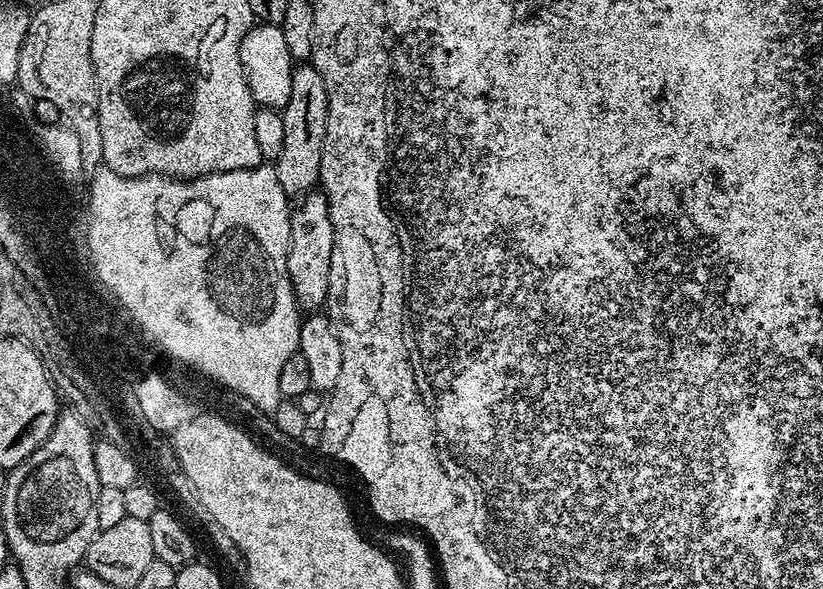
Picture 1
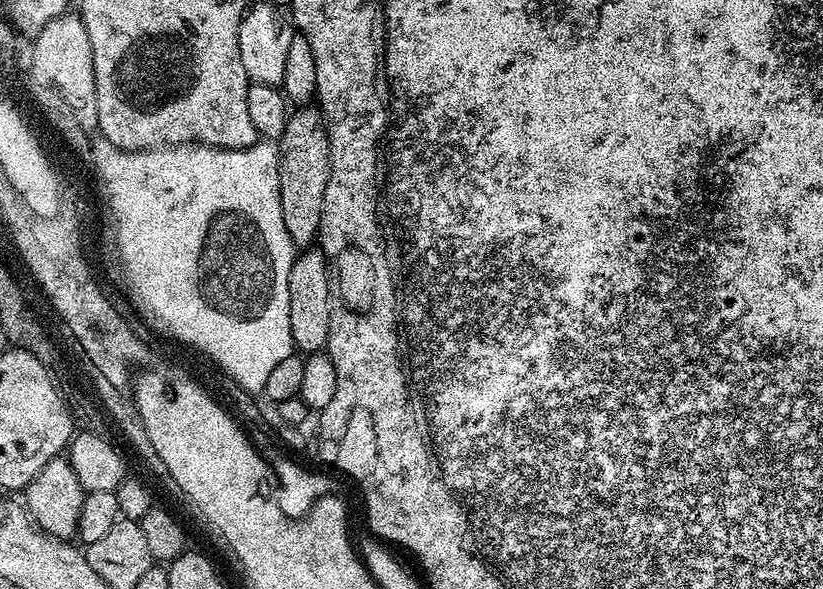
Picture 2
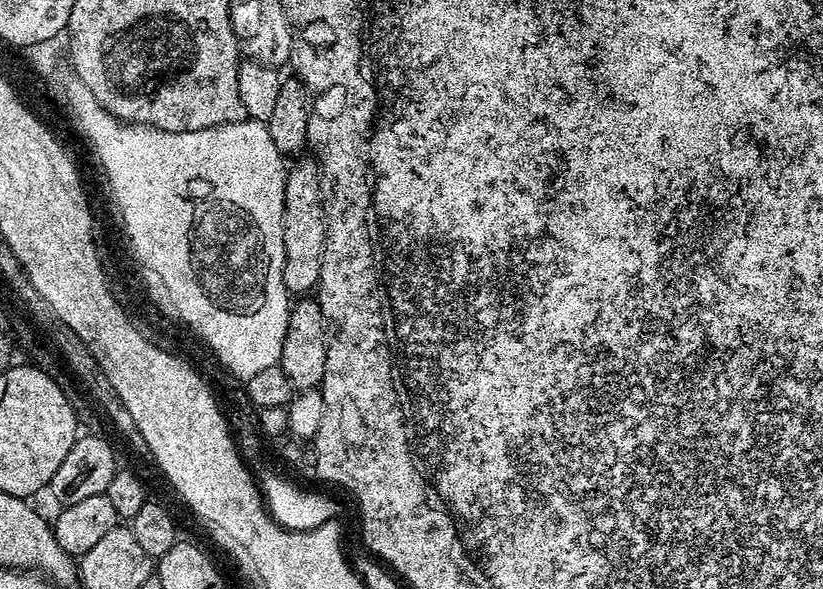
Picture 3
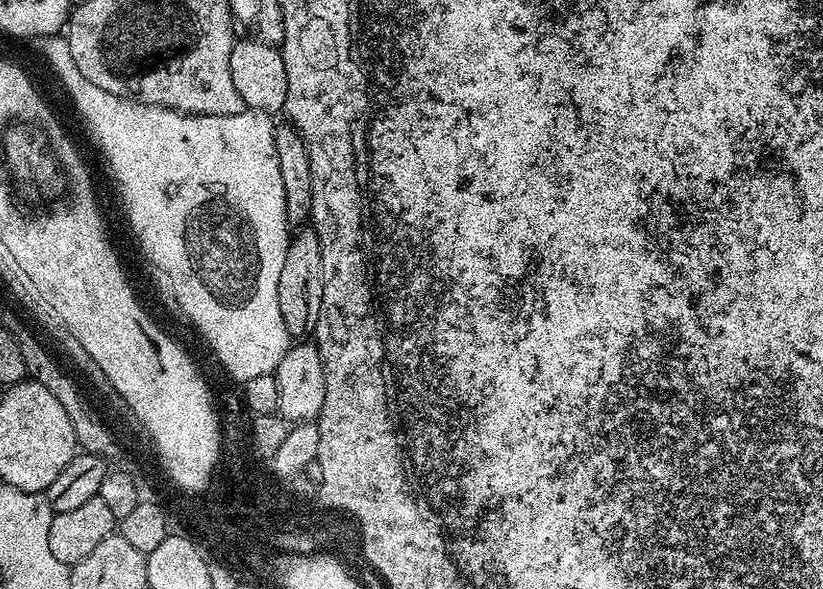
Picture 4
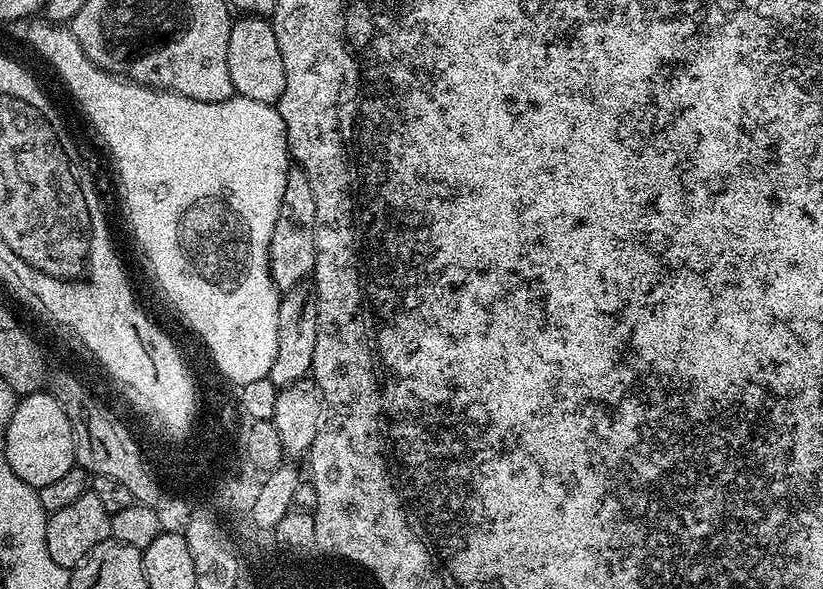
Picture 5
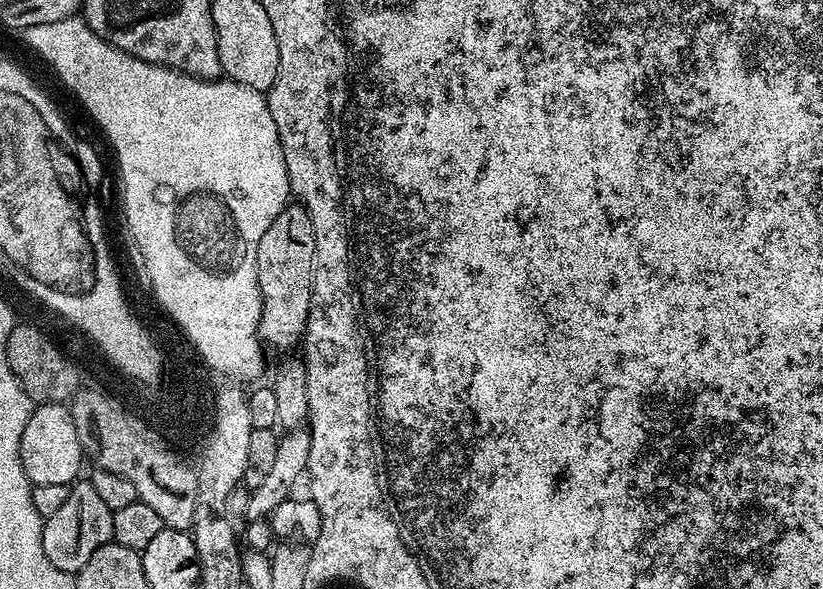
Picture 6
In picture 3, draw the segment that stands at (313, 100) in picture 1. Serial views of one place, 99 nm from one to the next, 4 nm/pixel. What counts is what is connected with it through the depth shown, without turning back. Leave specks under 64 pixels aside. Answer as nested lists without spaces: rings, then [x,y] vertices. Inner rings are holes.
[[[308,154],[293,159],[284,177],[282,242],[284,243],[282,278],[286,290],[290,294],[311,293],[308,291],[311,288],[313,291],[320,283],[326,226],[324,225],[324,199],[320,193],[320,166]]]

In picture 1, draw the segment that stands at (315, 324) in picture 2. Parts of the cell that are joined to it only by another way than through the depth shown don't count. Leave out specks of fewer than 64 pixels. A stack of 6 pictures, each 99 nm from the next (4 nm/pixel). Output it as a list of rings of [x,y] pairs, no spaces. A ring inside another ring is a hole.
[[[313,190],[290,212],[290,242],[286,254],[286,270],[294,290],[296,307],[312,314],[328,303],[330,286],[330,258],[334,254],[334,226],[330,222],[328,200],[323,191]]]

